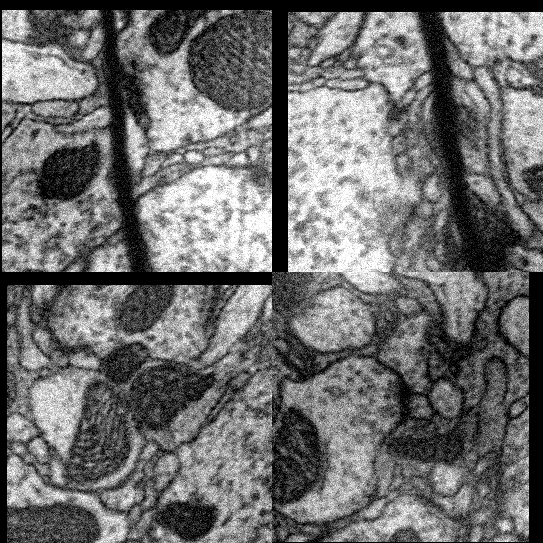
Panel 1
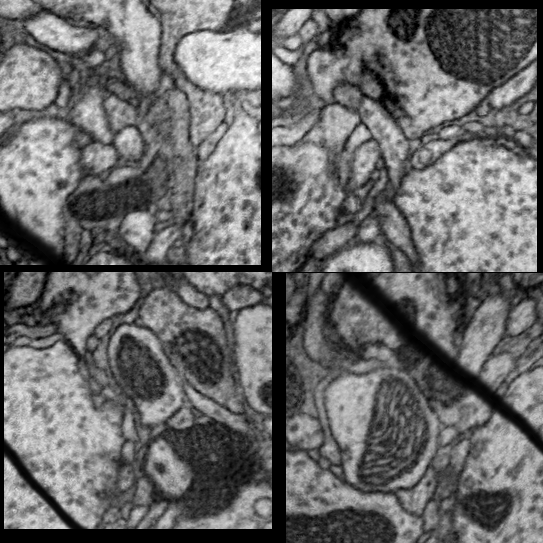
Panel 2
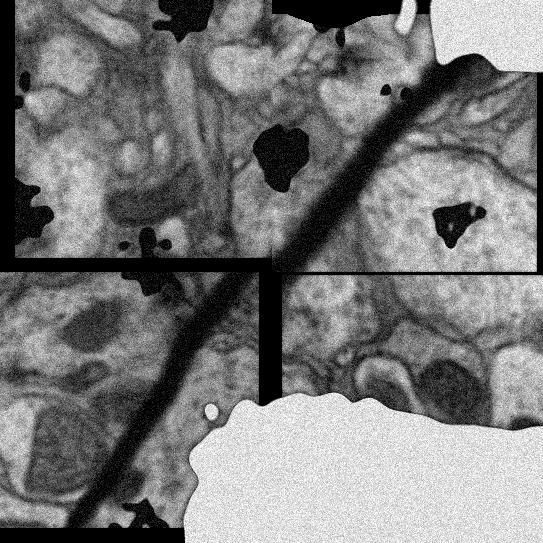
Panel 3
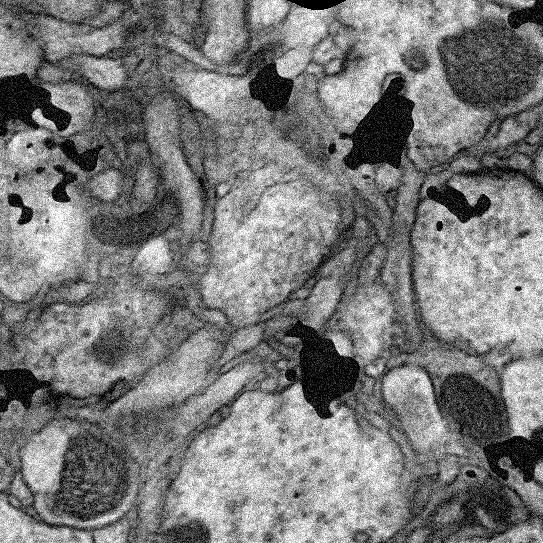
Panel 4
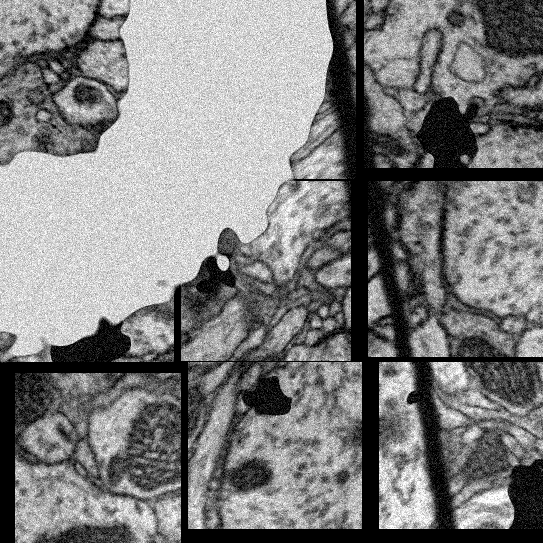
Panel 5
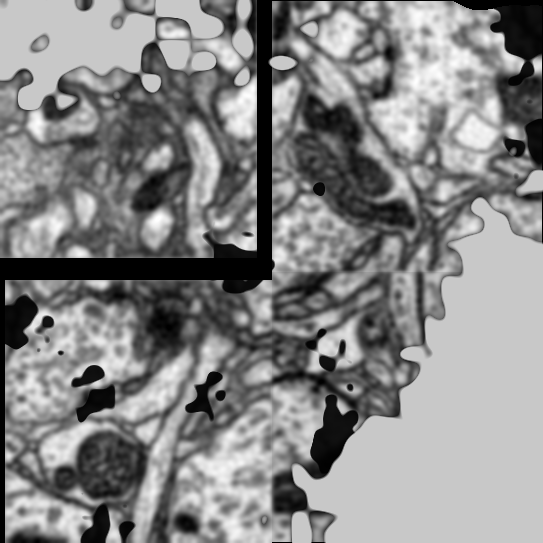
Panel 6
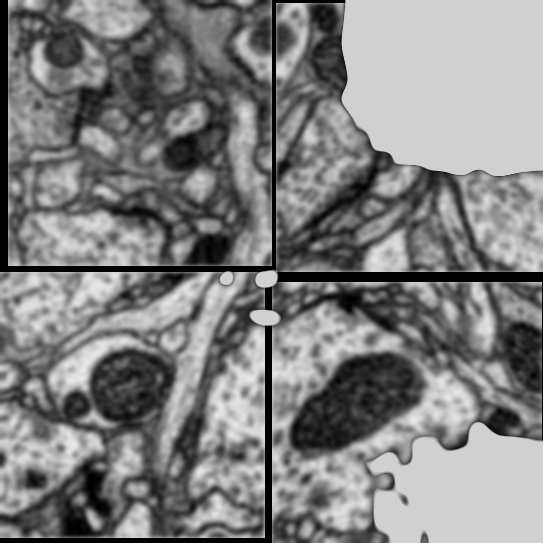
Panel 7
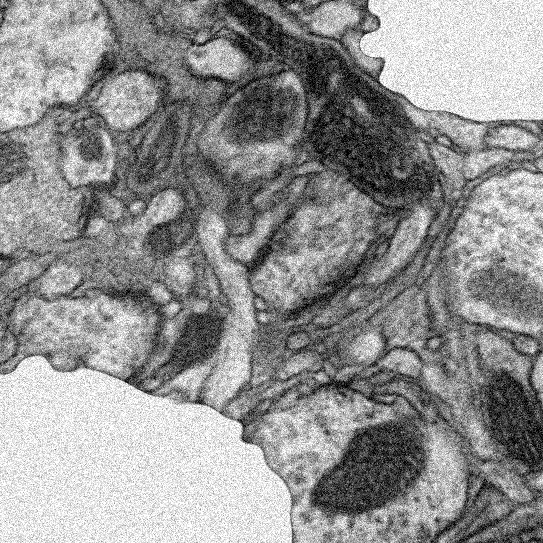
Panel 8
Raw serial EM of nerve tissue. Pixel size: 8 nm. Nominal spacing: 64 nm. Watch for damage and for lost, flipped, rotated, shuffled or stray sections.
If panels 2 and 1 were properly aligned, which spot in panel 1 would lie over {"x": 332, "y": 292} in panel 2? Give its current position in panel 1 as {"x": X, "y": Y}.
{"x": 44, "y": 301}

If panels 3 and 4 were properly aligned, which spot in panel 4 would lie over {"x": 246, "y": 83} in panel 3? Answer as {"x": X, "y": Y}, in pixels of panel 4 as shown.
{"x": 230, "y": 111}

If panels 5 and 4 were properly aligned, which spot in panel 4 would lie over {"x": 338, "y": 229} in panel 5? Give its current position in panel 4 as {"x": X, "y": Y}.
{"x": 295, "y": 297}

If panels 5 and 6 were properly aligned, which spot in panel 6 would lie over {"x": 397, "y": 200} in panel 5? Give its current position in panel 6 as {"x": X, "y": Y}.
{"x": 404, "y": 269}

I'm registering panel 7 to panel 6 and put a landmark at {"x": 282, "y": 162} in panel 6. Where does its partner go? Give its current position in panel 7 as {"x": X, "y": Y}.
{"x": 302, "y": 77}

